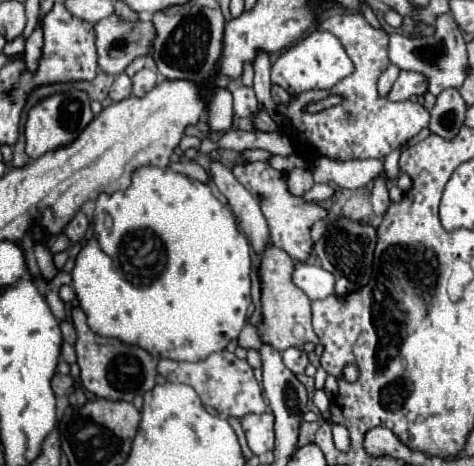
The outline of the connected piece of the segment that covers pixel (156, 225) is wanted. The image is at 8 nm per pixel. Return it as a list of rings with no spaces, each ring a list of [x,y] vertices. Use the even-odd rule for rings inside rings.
[[[140,167],[134,171],[128,189],[112,195],[102,193],[96,199],[93,224],[93,237],[75,259],[71,284],[79,307],[88,317],[88,327],[94,333],[138,345],[156,359],[172,361],[202,361],[208,355],[226,349],[226,345],[240,335],[246,323],[248,305],[252,303],[250,245],[246,235],[238,231],[228,205],[220,203],[206,183],[172,169]],[[102,251],[114,259],[118,271],[110,267],[110,259],[106,259]]]

